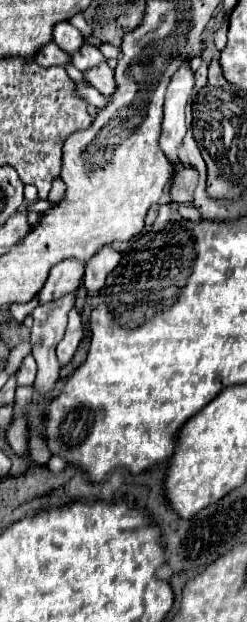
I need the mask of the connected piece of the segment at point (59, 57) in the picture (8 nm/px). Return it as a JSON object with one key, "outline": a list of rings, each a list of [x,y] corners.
{"outline":[[[53,42],[43,46],[43,50],[39,50],[39,54],[35,56],[35,62],[43,68],[49,68],[49,66],[69,66],[71,64],[71,54],[59,50],[59,46],[55,46]]]}

